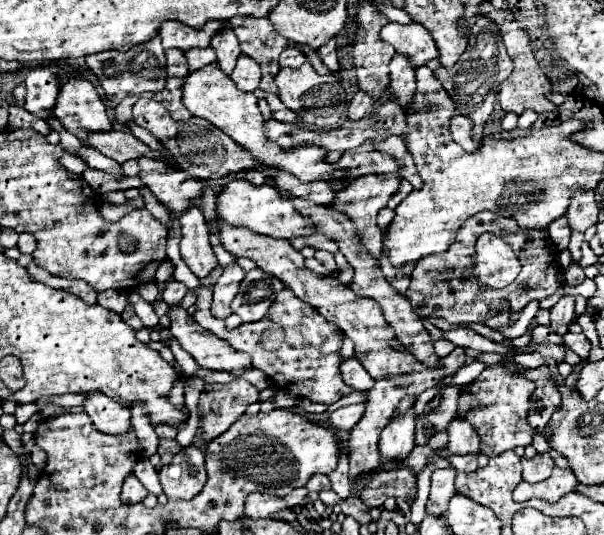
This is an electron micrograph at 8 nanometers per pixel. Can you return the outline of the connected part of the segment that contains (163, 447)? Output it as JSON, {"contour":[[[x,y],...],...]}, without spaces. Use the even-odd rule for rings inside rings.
{"contour":[[[161,440],[161,442],[159,442],[159,450],[157,450],[159,456],[161,456],[161,462],[157,464],[157,470],[163,468],[165,464],[169,464],[179,450],[181,450],[181,446],[179,446],[175,440]]]}

